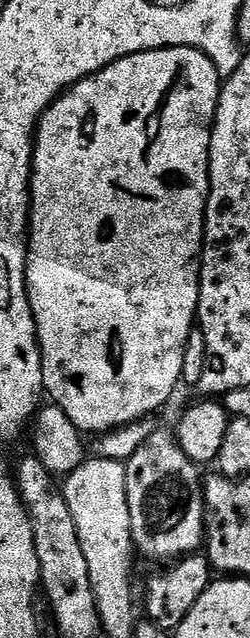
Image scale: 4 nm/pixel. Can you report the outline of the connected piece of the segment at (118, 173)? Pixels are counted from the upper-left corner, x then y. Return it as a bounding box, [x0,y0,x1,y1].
[27,47,221,433]

